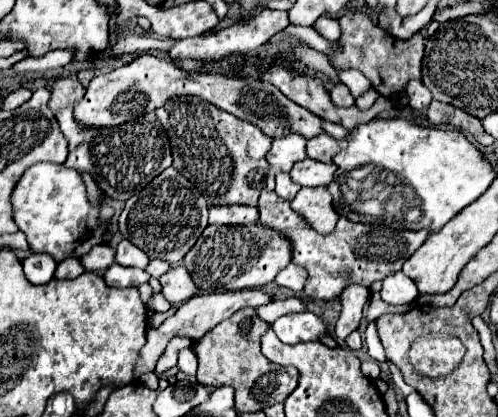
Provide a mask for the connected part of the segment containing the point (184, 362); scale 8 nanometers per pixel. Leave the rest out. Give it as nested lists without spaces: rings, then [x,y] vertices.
[[[190,348],[180,350],[180,352],[178,352],[178,366],[180,366],[180,370],[182,370],[184,374],[194,376],[194,374],[196,374],[196,370],[198,370],[198,360],[196,360],[196,354],[194,354]]]

